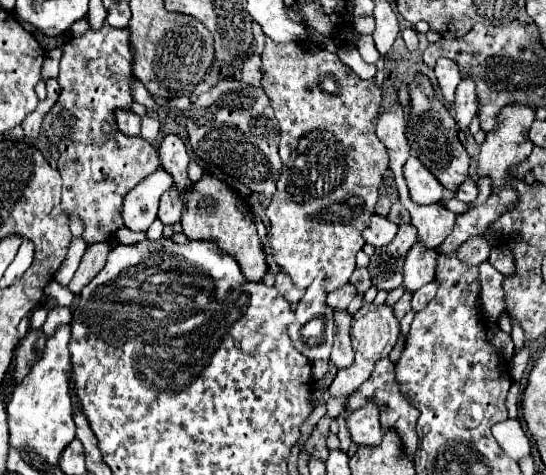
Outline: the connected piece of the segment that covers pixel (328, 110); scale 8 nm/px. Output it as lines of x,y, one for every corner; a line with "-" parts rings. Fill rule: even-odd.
266,38
266,46
262,52
262,66
264,66
262,86
270,98
270,104
274,108
276,120
282,130
282,140
280,140
282,174
278,178
272,202
266,208
266,216
270,220
268,228
270,250
280,270
292,278
296,288
300,290
308,288
302,300
298,302
298,308
294,312
294,322
288,326
288,336
292,340
292,346
300,354
310,358
310,362
328,360
334,338
334,326
332,326
334,312
326,306
326,294
334,292
336,288
344,286
350,280
356,268
356,252
364,246
362,230
368,226
368,220
374,214
378,186
382,182
384,170
388,170
388,152
384,144
376,140
372,124
380,110
380,100
382,100
380,86
374,80
360,80
346,64
340,62
338,54
332,54
328,50
318,50
316,54
310,54
300,42
290,42
284,46
284,44
274,44
272,40
-
316,276
324,276
324,280
328,280
332,286
324,286
324,280
320,278
314,280
-
312,318
324,318
326,322
320,344
306,344
300,336
302,326

